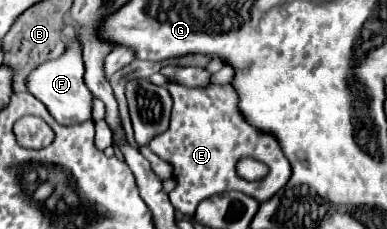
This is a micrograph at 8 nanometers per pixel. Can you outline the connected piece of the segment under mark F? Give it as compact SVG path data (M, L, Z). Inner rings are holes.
M74 25L64 27L64 37L68 37L66 53L60 59L47 61L34 69L28 77L28 91L46 105L46 109L58 123L76 125L76 123L92 119L94 95L90 93L90 89L86 89L86 83L84 83L84 63L82 63L80 41L76 39ZM34 81L38 81L38 83L34 83Z

